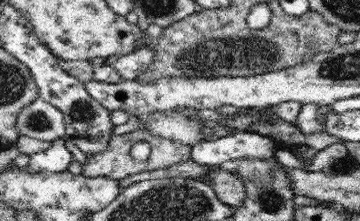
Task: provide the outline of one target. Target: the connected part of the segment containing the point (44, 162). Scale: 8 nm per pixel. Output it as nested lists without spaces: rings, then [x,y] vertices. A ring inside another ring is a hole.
[[[60,137],[54,140],[46,151],[29,155],[28,168],[30,168],[30,172],[38,173],[47,171],[56,173],[66,171],[68,165],[70,165],[74,159],[65,146],[65,140],[67,140],[67,137]]]

